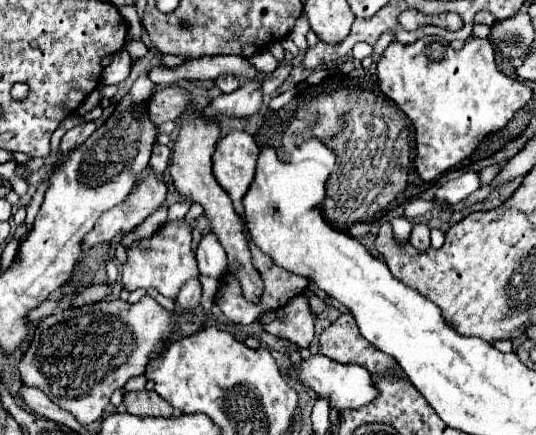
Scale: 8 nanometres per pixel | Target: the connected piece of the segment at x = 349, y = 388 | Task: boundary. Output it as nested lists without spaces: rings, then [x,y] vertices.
[[[311,355],[309,359],[303,359],[301,365],[291,363],[291,367],[287,369],[289,377],[295,377],[301,385],[309,387],[311,391],[315,391],[321,397],[329,397],[331,399],[331,407],[341,411],[341,409],[359,409],[363,405],[367,405],[369,401],[373,401],[379,393],[373,387],[371,381],[371,373],[359,365],[341,365],[325,355]]]

